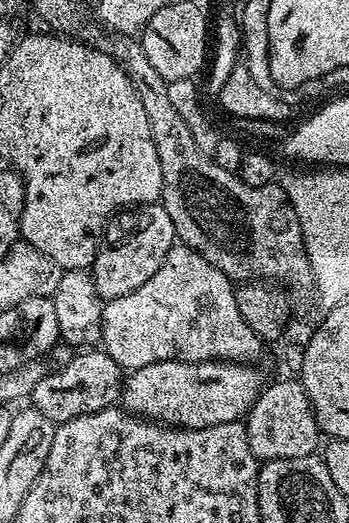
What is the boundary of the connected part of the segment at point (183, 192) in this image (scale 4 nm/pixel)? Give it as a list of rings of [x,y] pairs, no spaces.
[[[107,29],[99,32],[101,35],[94,40],[94,46],[97,51],[106,53],[113,59],[120,68],[126,73],[126,77],[130,77],[130,81],[134,85],[134,89],[138,93],[138,101],[142,101],[142,109],[146,109],[146,121],[150,121],[150,137],[154,137],[154,149],[158,149],[158,165],[162,165],[162,189],[160,190],[159,202],[164,204],[166,213],[170,213],[170,221],[176,230],[177,240],[183,246],[200,251],[202,257],[206,257],[206,261],[210,261],[210,265],[214,265],[214,269],[222,269],[222,273],[226,273],[226,277],[233,281],[275,281],[277,284],[283,285],[285,288],[309,286],[312,283],[312,270],[310,269],[310,261],[306,257],[306,249],[304,248],[304,238],[302,237],[302,225],[298,225],[298,213],[294,213],[294,205],[290,205],[290,201],[286,197],[283,186],[277,185],[275,182],[266,185],[246,185],[240,179],[239,174],[235,171],[227,171],[221,169],[218,164],[212,160],[211,155],[202,153],[198,149],[198,145],[194,145],[194,137],[190,133],[190,129],[186,125],[186,121],[182,121],[182,117],[178,114],[178,109],[174,109],[173,103],[170,101],[170,89],[168,88],[169,80],[162,77],[162,73],[158,73],[158,69],[154,69],[154,65],[150,65],[150,60],[146,58],[146,49],[142,49],[139,38],[131,35],[118,35],[114,31]]]

